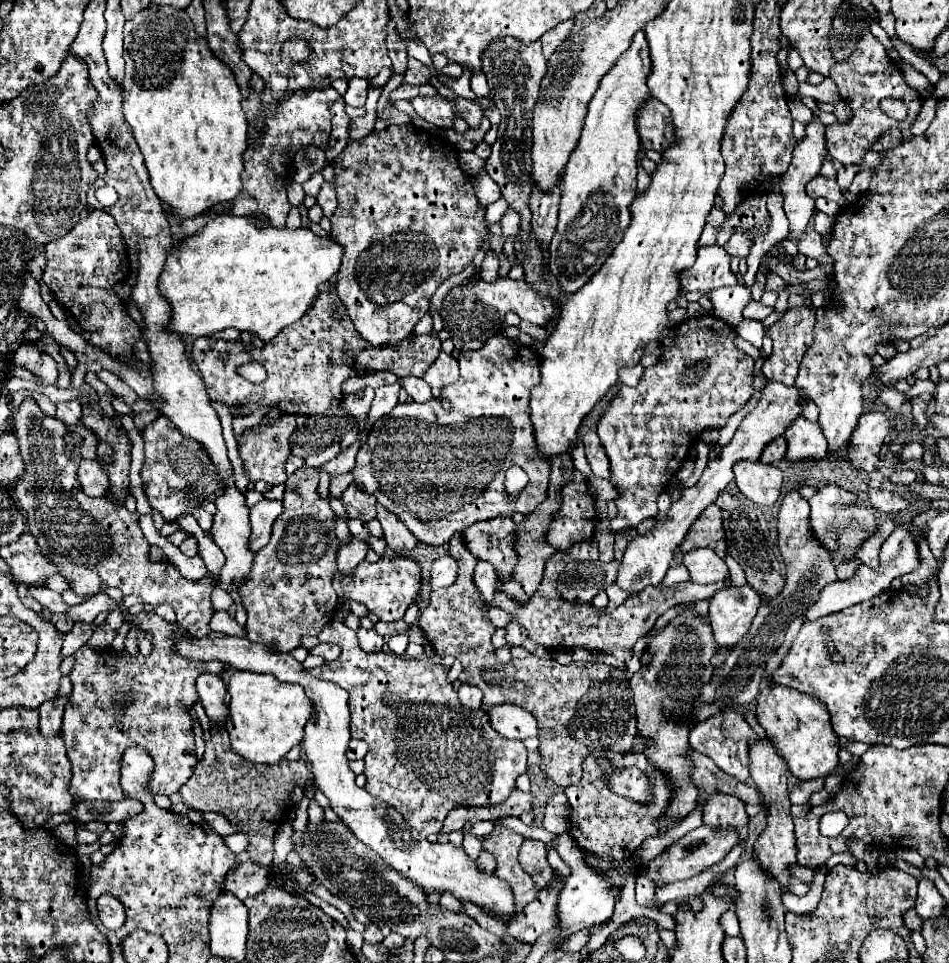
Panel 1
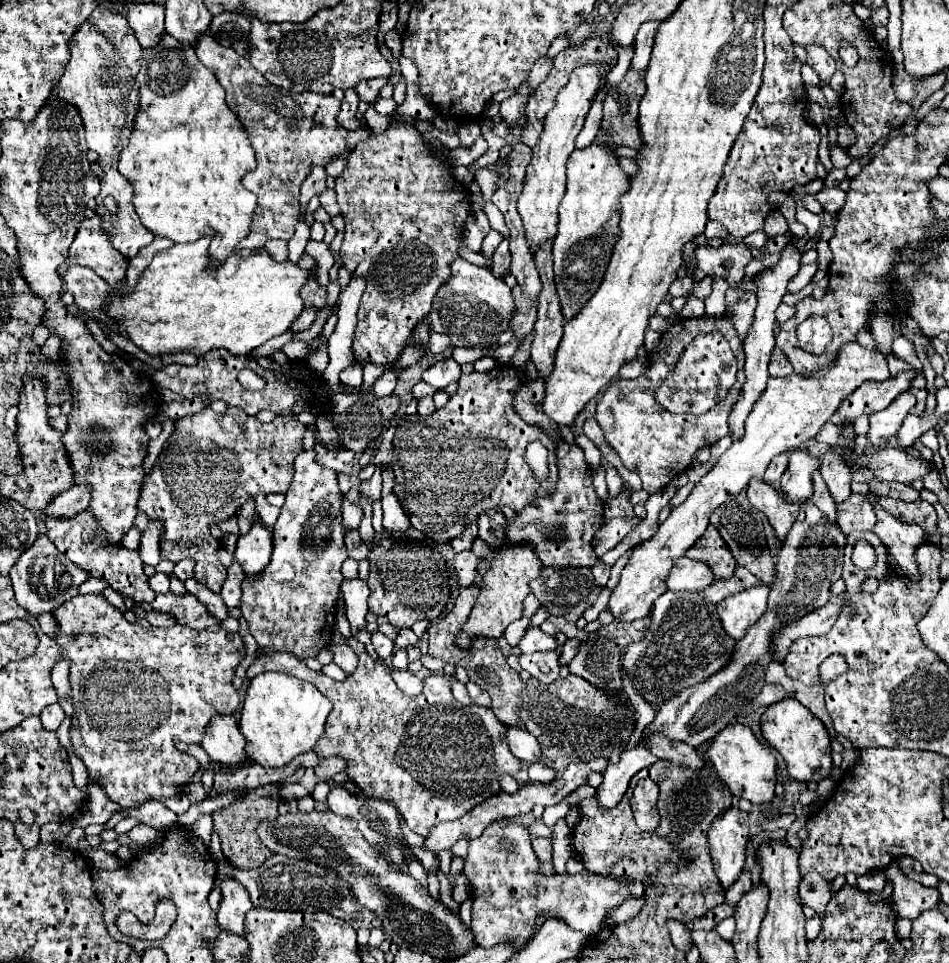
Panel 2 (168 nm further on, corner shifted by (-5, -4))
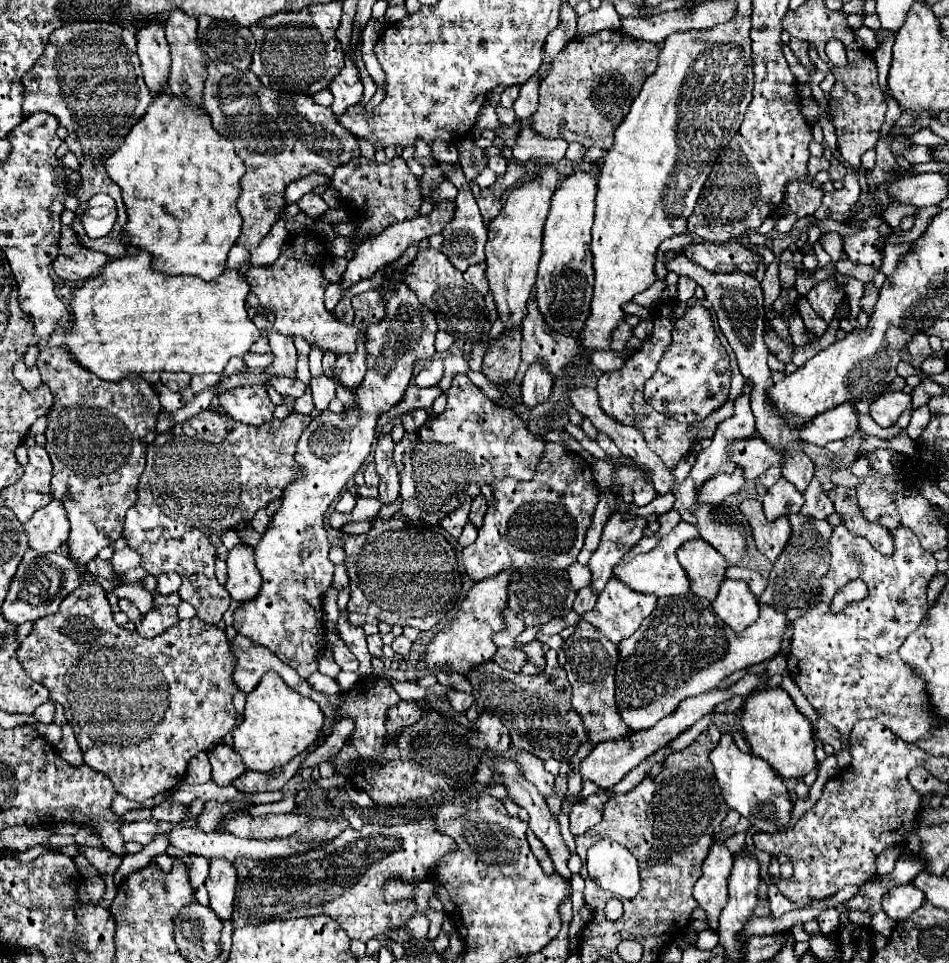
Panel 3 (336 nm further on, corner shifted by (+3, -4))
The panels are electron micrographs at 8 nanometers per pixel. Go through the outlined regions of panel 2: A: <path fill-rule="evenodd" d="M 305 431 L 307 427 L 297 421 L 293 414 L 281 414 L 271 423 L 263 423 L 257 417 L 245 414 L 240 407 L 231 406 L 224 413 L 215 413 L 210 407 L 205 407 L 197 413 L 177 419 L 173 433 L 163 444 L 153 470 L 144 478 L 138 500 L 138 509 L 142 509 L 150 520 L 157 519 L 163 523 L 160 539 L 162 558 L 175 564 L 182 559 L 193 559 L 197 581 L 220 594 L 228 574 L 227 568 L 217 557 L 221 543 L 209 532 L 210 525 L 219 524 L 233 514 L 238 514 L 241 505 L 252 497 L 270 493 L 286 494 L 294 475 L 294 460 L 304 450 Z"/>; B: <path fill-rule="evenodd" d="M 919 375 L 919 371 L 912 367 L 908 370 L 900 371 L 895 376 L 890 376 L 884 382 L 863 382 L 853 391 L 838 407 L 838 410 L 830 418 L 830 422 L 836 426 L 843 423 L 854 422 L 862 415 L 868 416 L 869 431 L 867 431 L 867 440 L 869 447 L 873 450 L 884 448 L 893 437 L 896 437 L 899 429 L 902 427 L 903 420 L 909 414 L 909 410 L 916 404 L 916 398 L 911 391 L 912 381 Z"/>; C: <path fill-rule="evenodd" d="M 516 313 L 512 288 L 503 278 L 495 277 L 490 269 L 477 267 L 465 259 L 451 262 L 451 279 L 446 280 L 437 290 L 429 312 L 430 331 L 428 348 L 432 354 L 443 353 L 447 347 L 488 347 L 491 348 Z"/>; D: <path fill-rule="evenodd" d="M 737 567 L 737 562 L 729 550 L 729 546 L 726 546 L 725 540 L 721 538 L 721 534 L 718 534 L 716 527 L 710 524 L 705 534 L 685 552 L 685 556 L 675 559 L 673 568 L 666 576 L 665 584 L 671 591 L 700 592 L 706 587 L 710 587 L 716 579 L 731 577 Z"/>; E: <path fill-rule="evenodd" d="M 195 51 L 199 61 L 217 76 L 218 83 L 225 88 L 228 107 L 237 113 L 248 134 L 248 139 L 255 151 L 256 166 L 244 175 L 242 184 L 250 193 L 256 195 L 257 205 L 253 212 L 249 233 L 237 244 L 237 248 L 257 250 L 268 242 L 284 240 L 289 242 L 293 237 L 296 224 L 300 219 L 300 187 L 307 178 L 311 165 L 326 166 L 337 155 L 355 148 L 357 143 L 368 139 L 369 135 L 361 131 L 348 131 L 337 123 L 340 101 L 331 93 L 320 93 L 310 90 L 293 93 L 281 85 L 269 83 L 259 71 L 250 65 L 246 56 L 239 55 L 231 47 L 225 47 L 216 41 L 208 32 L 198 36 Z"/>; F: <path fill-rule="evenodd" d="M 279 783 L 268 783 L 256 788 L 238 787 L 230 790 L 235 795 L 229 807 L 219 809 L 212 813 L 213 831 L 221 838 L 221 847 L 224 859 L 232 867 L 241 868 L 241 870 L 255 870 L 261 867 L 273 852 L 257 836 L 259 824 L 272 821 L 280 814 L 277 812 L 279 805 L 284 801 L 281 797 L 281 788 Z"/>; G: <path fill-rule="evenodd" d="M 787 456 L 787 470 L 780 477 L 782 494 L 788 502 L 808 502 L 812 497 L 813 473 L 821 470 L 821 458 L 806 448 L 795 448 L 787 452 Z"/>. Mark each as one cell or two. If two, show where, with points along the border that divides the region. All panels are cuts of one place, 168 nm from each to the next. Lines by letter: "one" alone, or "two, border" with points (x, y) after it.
A: one
B: two, border (910, 390), (901, 392), (884, 408), (872, 412), (868, 416)
C: two, border (432, 330), (446, 334), (451, 345)
D: two, border (685, 556), (704, 561), (709, 566), (715, 579)
E: one
F: one
G: one

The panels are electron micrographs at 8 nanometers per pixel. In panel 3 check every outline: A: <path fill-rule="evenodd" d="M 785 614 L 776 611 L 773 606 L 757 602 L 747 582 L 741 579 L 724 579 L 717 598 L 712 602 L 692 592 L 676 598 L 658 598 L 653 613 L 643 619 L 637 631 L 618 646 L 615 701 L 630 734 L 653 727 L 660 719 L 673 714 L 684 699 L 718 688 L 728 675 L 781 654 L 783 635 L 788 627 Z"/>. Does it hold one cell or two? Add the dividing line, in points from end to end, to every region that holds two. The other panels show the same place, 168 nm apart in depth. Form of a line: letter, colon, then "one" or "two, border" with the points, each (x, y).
A: two, border (711, 602), (710, 604), (715, 614), (734, 632), (739, 632), (757, 618), (758, 602)

